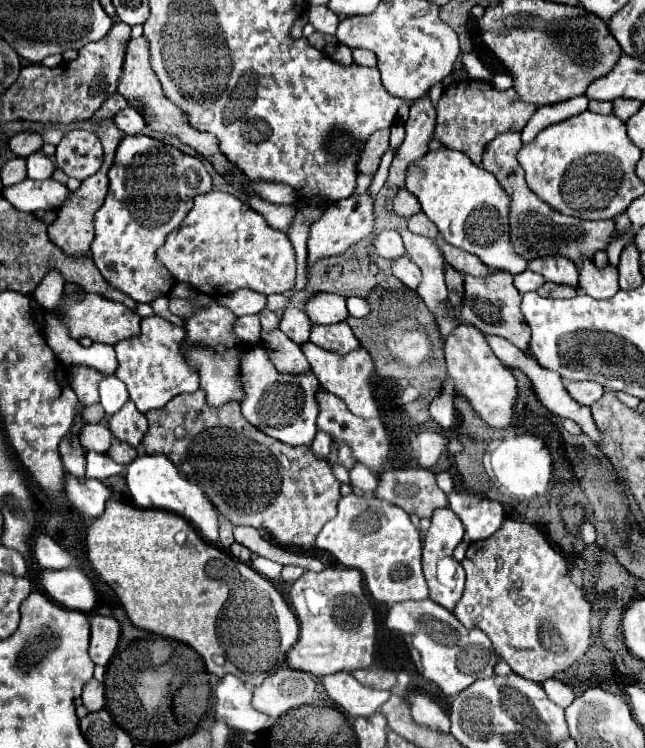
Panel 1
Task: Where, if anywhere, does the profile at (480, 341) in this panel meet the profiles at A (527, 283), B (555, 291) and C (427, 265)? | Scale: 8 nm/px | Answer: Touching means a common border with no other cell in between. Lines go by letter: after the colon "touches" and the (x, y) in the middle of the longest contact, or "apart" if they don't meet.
A: apart
B: apart
C: touches (453, 330)

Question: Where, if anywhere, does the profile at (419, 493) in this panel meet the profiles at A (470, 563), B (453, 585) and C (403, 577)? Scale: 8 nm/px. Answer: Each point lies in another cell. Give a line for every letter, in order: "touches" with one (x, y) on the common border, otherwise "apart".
A: apart
B: touches (438, 508)
C: touches (393, 504)

